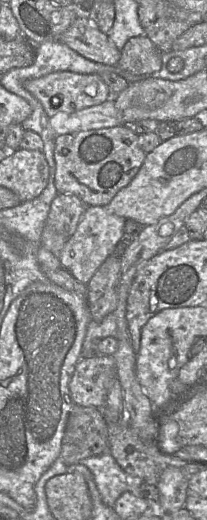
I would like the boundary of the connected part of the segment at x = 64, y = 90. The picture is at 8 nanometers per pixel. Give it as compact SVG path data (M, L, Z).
M57 71L39 78L27 79L25 89L42 105L48 117L57 113L73 113L84 108L99 105L111 97L106 83L97 73L82 74L71 71Z

